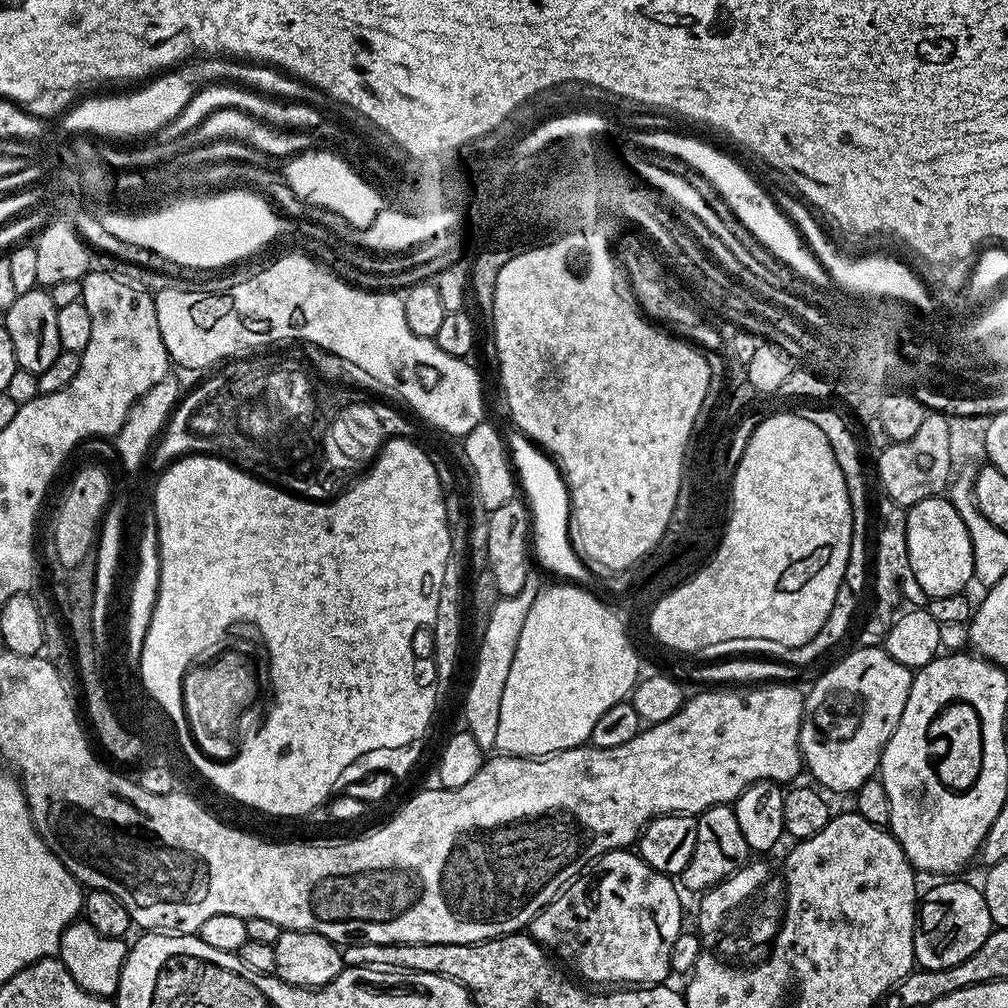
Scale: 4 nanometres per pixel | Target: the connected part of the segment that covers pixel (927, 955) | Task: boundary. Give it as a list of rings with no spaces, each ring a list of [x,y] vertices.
[[[948,878],[945,884],[936,884],[928,893],[923,893],[922,899],[918,904],[916,913],[916,933],[914,934],[914,954],[916,955],[916,964],[920,968],[949,968],[974,954],[982,942],[994,930],[990,910],[986,910],[986,898],[979,887],[967,884],[960,878]]]

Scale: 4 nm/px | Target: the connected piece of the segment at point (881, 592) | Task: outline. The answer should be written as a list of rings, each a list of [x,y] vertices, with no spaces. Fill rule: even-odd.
[[[887,498],[881,499],[880,517],[874,520],[874,568],[876,564],[876,609],[872,612],[872,620],[880,627],[887,629],[897,613],[906,612],[910,608],[922,608],[930,597],[918,586],[918,578],[914,578],[914,566],[910,566],[910,554],[906,546],[906,522],[908,514],[900,505]]]

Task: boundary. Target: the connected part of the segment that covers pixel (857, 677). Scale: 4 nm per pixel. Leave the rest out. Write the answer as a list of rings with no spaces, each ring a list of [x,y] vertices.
[[[883,647],[856,648],[849,656],[842,657],[829,672],[822,673],[812,689],[807,689],[798,734],[800,758],[806,772],[817,780],[815,783],[821,789],[829,793],[855,794],[862,782],[877,775],[880,755],[884,752],[886,742],[890,742],[890,734],[894,734],[898,726],[898,718],[902,718],[902,710],[906,710],[913,675],[913,669],[902,666],[902,662],[894,662],[894,658],[890,658]]]

